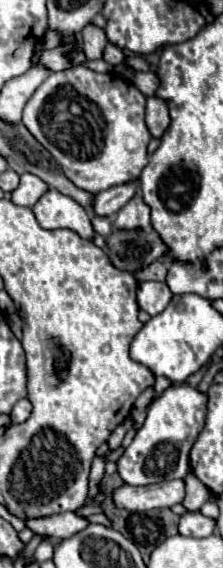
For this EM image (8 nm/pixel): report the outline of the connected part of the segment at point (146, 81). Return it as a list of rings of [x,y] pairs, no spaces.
[[[135,72],[133,78],[133,84],[139,89],[139,91],[144,94],[146,97],[153,96],[155,90],[158,88],[160,82],[159,78],[155,72]]]

